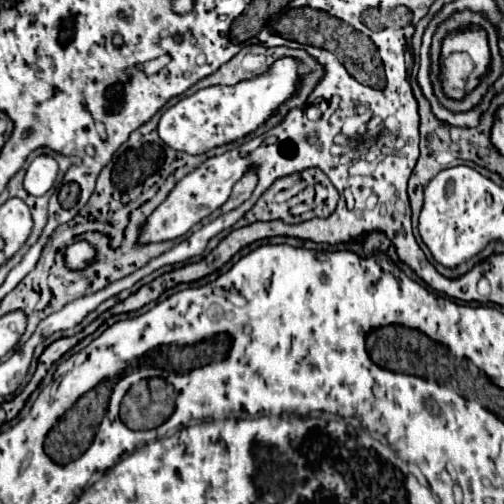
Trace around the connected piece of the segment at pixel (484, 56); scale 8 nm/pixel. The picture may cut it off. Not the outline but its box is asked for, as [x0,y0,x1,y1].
[443,28,489,92]

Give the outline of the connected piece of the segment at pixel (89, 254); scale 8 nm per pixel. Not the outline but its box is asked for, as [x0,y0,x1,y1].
[67,242,93,268]

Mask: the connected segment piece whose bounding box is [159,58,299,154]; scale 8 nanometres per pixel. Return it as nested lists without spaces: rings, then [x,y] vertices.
[[[293,58],[277,60],[271,70],[253,80],[243,80],[235,86],[209,86],[193,96],[183,98],[173,108],[169,108],[159,120],[159,138],[173,150],[187,154],[203,154],[215,146],[239,140],[249,132],[257,130],[279,104],[285,102],[297,90],[299,62]]]

